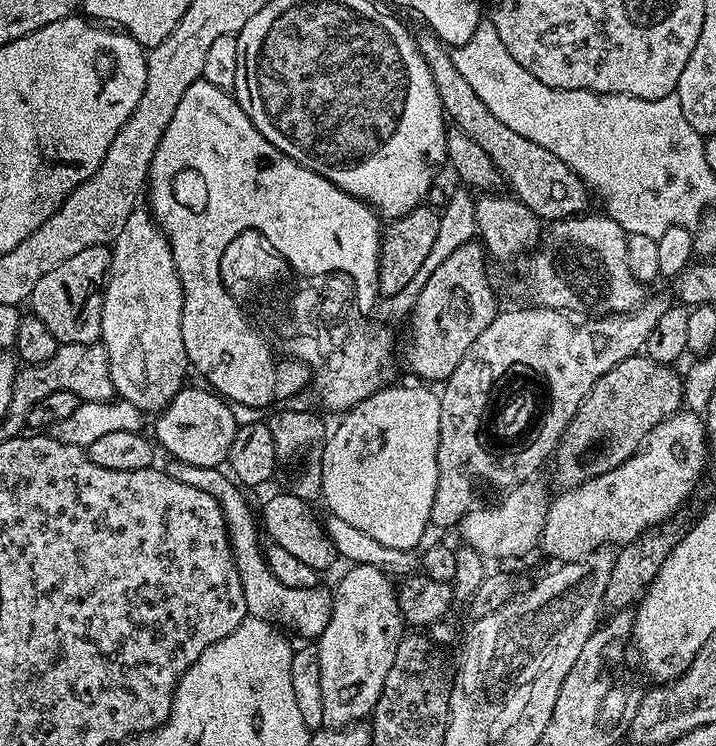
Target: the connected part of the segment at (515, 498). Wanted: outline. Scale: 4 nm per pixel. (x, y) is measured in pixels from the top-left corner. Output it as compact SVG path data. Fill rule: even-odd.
M537 482L519 484L511 489L497 508L473 507L472 511L464 515L458 525L460 540L472 547L477 554L492 560L512 560L515 556L524 556L533 547L539 545L542 526L546 522L549 493L544 493L544 488Z

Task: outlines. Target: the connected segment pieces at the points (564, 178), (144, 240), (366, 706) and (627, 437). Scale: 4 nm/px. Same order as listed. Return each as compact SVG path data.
M428 30L419 33L416 45L426 66L430 66L430 74L434 78L434 86L438 86L438 98L444 107L445 117L460 128L466 138L478 142L478 146L482 146L482 150L490 154L490 162L494 162L494 166L500 171L503 183L512 187L510 192L515 199L525 204L544 222L570 220L589 211L590 189L584 179L550 150L518 134L518 130L510 130L510 126L498 122L498 118L490 114L486 104L478 98L478 94L474 94L474 89L466 79L462 78L462 74L454 66L449 49L437 39L435 33Z
M138 206L131 212L122 233L111 245L111 250L111 269L103 296L100 340L107 350L112 388L119 399L134 404L145 414L158 414L180 392L186 382L184 375L190 372L184 345L184 287L174 266L169 242L147 207Z
M353 564L334 585L332 617L318 639L322 674L322 714L329 728L359 724L376 711L386 674L394 666L394 654L406 635L395 583L374 566Z
M637 354L618 362L594 382L560 438L555 460L561 489L577 488L590 478L598 478L598 474L622 466L639 450L652 427L681 411L684 382L676 370L654 362L647 354Z

